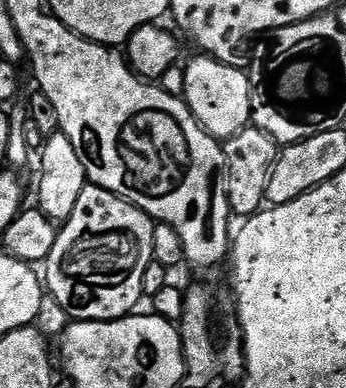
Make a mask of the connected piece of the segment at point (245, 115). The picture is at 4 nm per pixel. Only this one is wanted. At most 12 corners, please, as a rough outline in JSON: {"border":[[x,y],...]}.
{"border":[[201,54],[183,99],[218,142],[250,127],[248,71]]}

